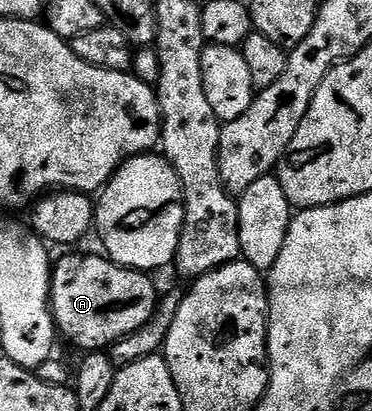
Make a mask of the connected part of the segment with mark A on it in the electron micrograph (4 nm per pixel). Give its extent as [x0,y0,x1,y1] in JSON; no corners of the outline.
[49,252,159,352]

